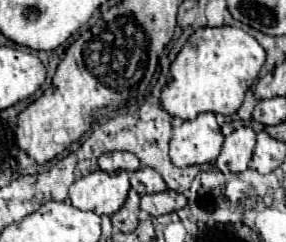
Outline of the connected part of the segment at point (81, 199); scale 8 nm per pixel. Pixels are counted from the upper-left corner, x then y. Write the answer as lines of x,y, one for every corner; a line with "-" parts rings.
96,170
92,174
82,176
70,186
72,206
80,210
96,212
98,216
112,216
122,208
128,198
130,180
128,172
102,172

